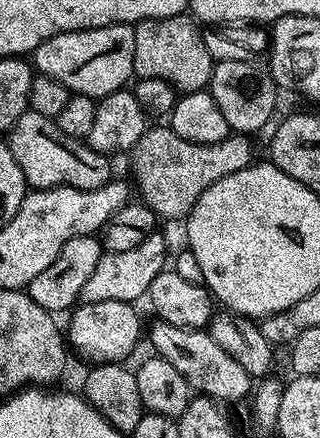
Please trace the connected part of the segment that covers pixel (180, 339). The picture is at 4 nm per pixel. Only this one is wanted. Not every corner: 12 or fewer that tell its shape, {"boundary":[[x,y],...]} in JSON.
{"boundary":[[148,325],[151,350],[219,403],[252,379],[209,332]]}

